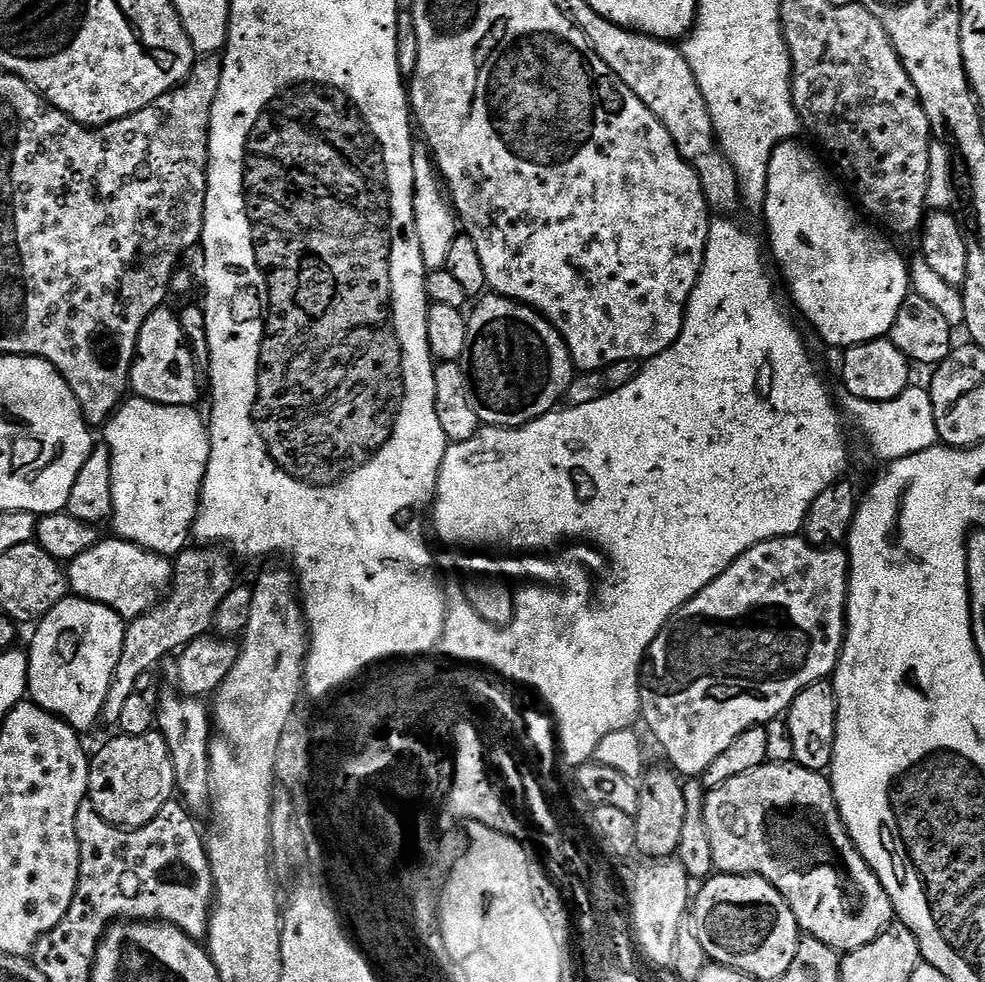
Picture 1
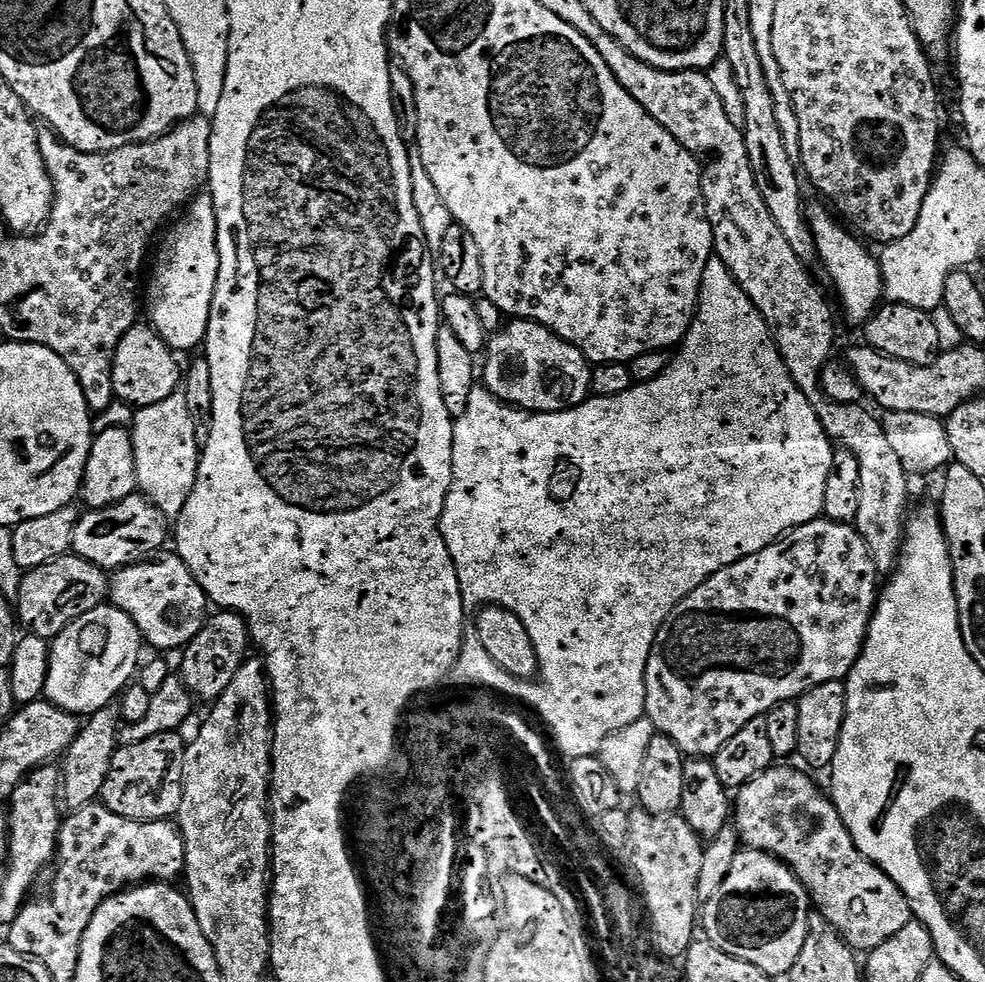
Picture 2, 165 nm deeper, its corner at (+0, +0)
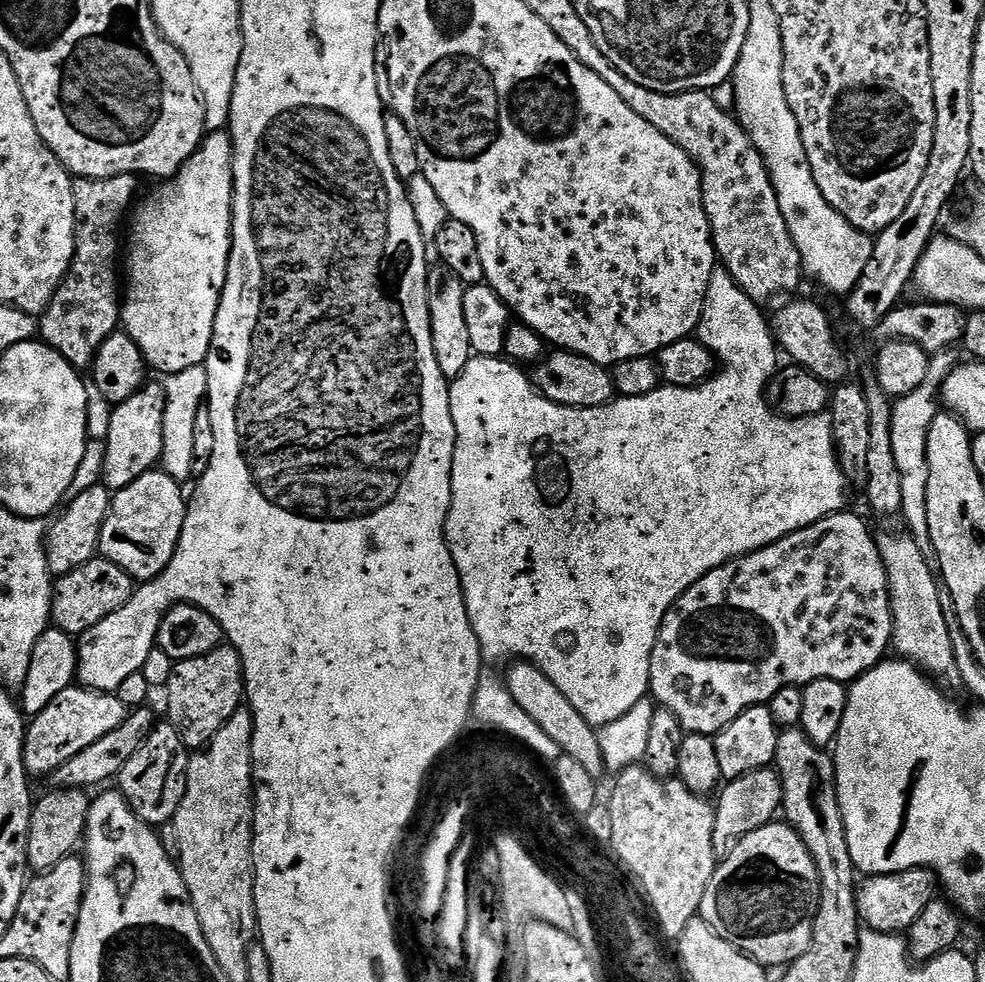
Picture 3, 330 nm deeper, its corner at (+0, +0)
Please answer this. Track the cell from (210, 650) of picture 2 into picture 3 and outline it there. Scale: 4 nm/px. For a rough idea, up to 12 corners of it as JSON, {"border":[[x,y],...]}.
{"border":[[238,650],[175,661],[167,723],[211,744],[245,703]]}

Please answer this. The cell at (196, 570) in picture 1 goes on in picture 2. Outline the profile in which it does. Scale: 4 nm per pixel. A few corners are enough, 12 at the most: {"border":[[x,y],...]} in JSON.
{"border":[[120,709],[83,721],[62,757],[63,803],[100,800],[120,744]]}

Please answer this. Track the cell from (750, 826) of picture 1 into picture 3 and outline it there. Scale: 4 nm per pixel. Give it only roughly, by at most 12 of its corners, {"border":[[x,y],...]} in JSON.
{"border":[[930,868],[868,876],[861,921],[907,933],[938,892]]}

